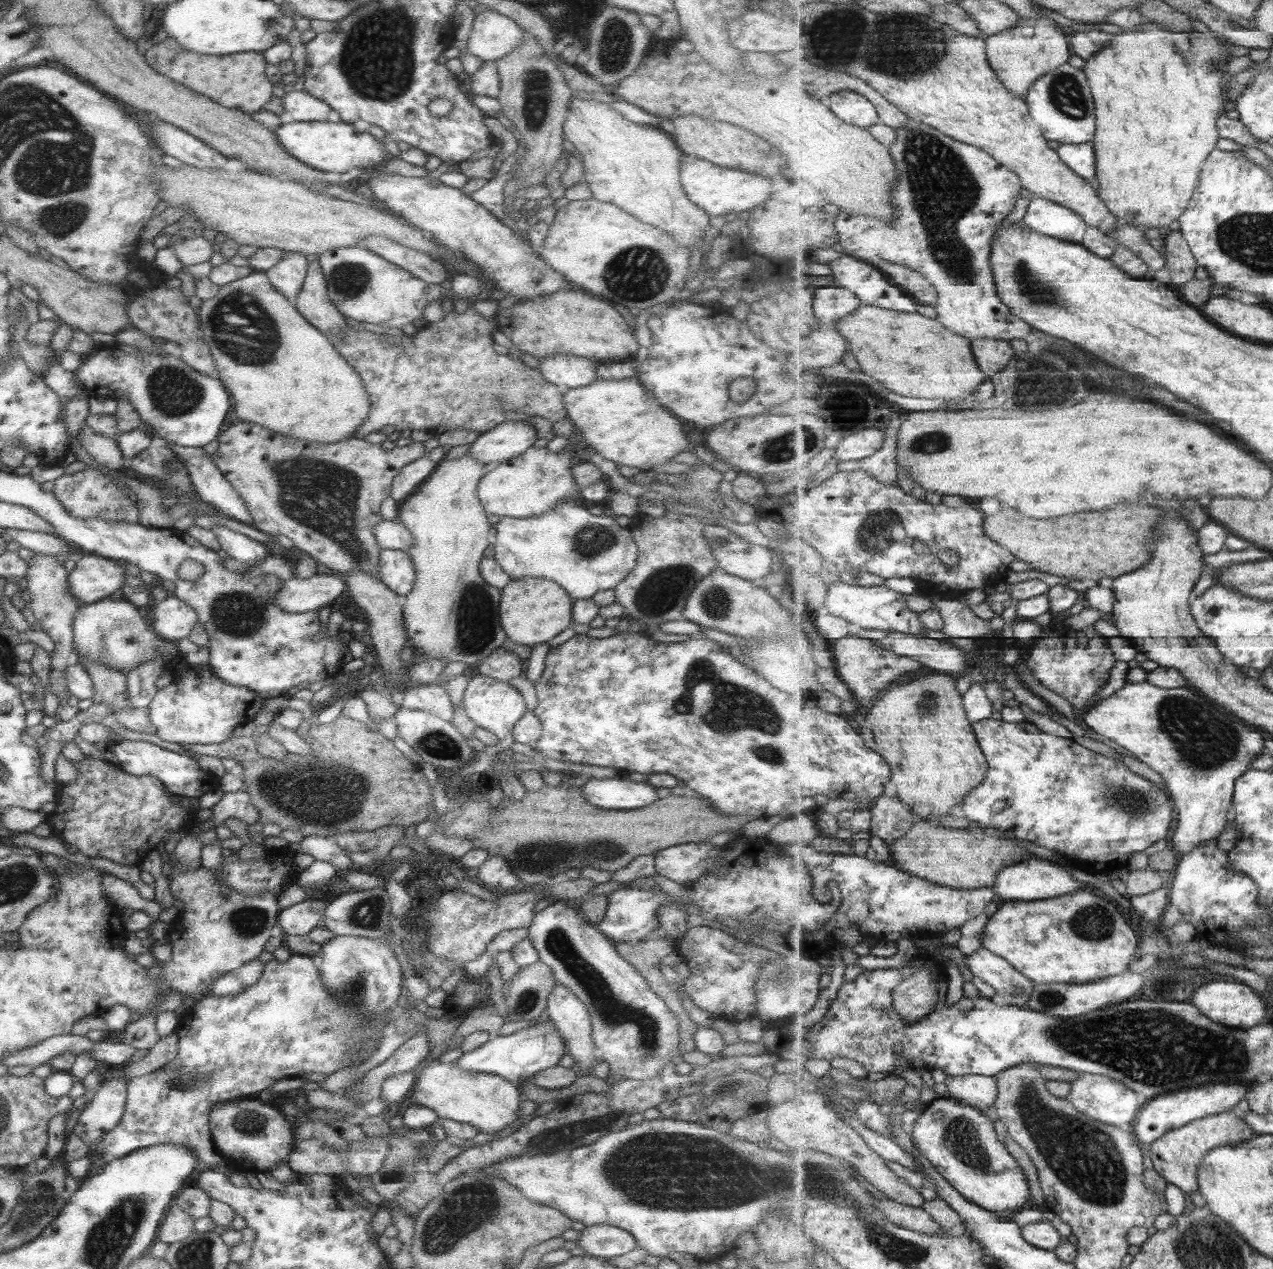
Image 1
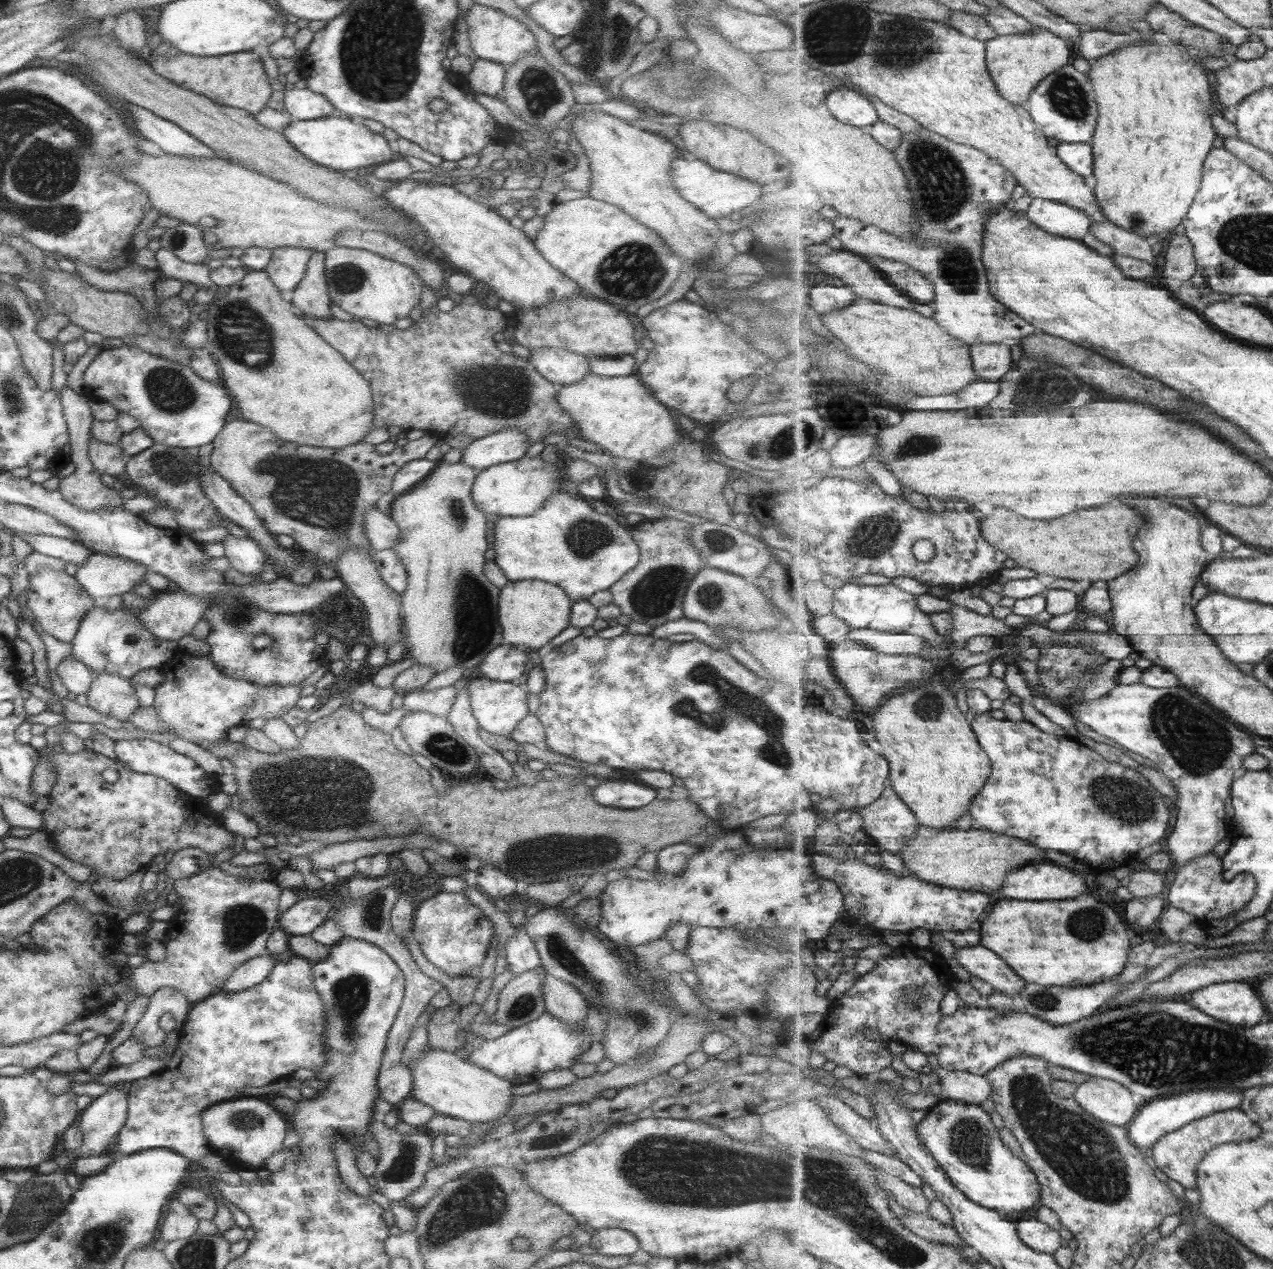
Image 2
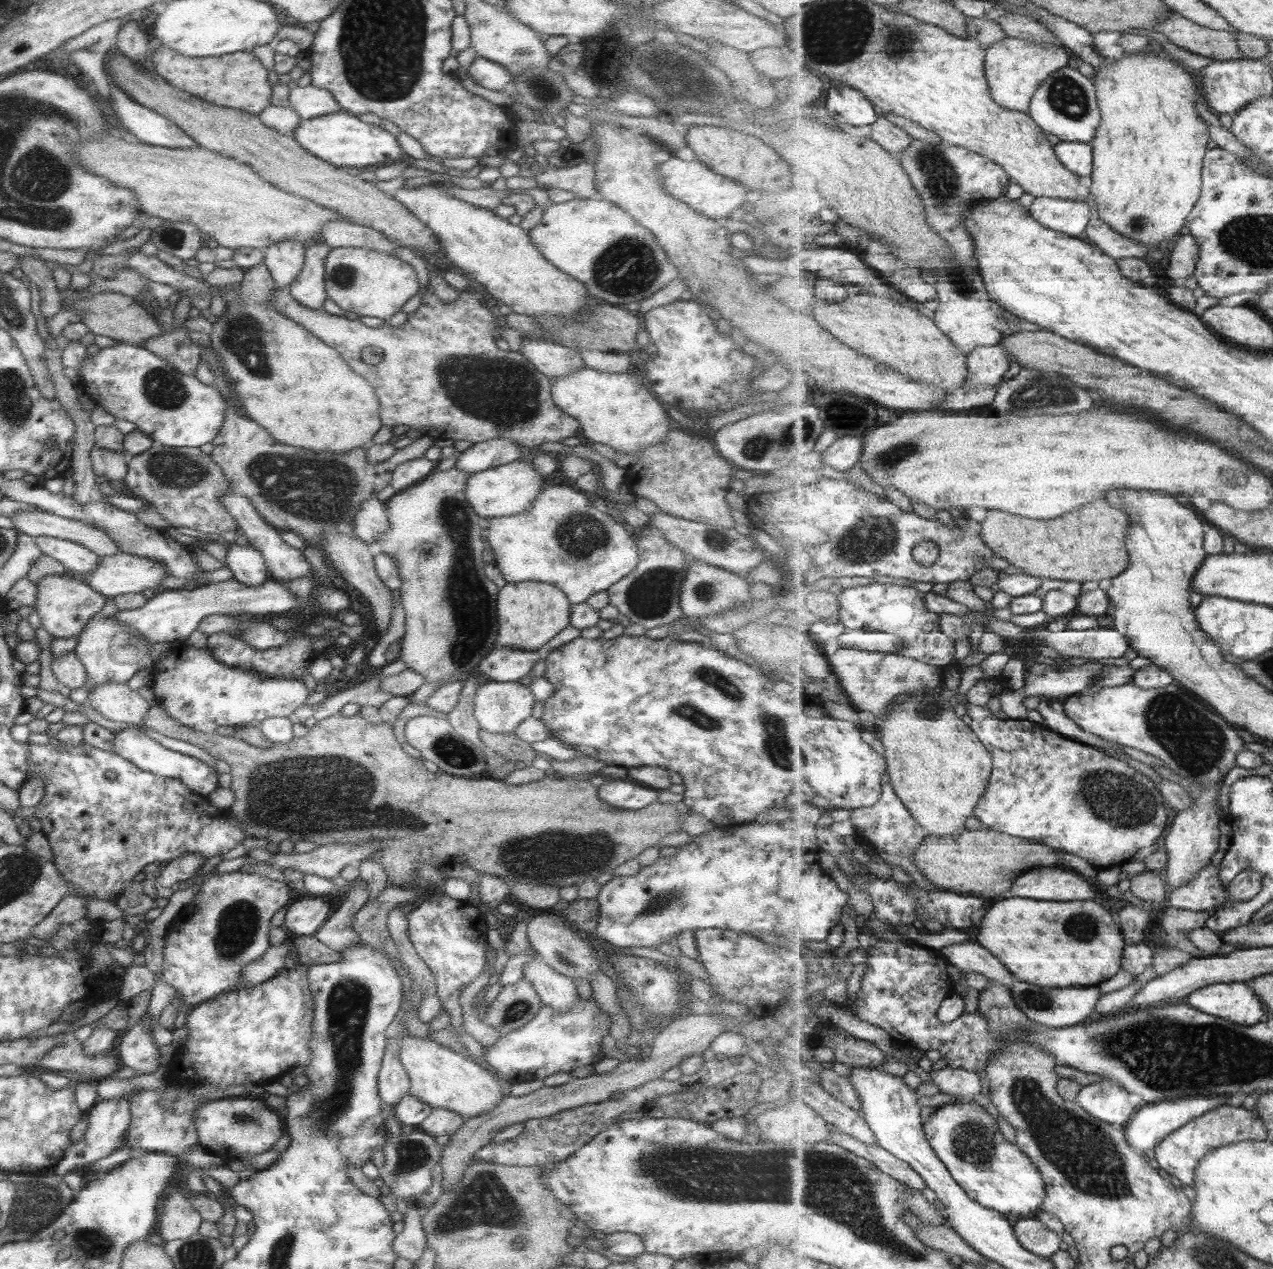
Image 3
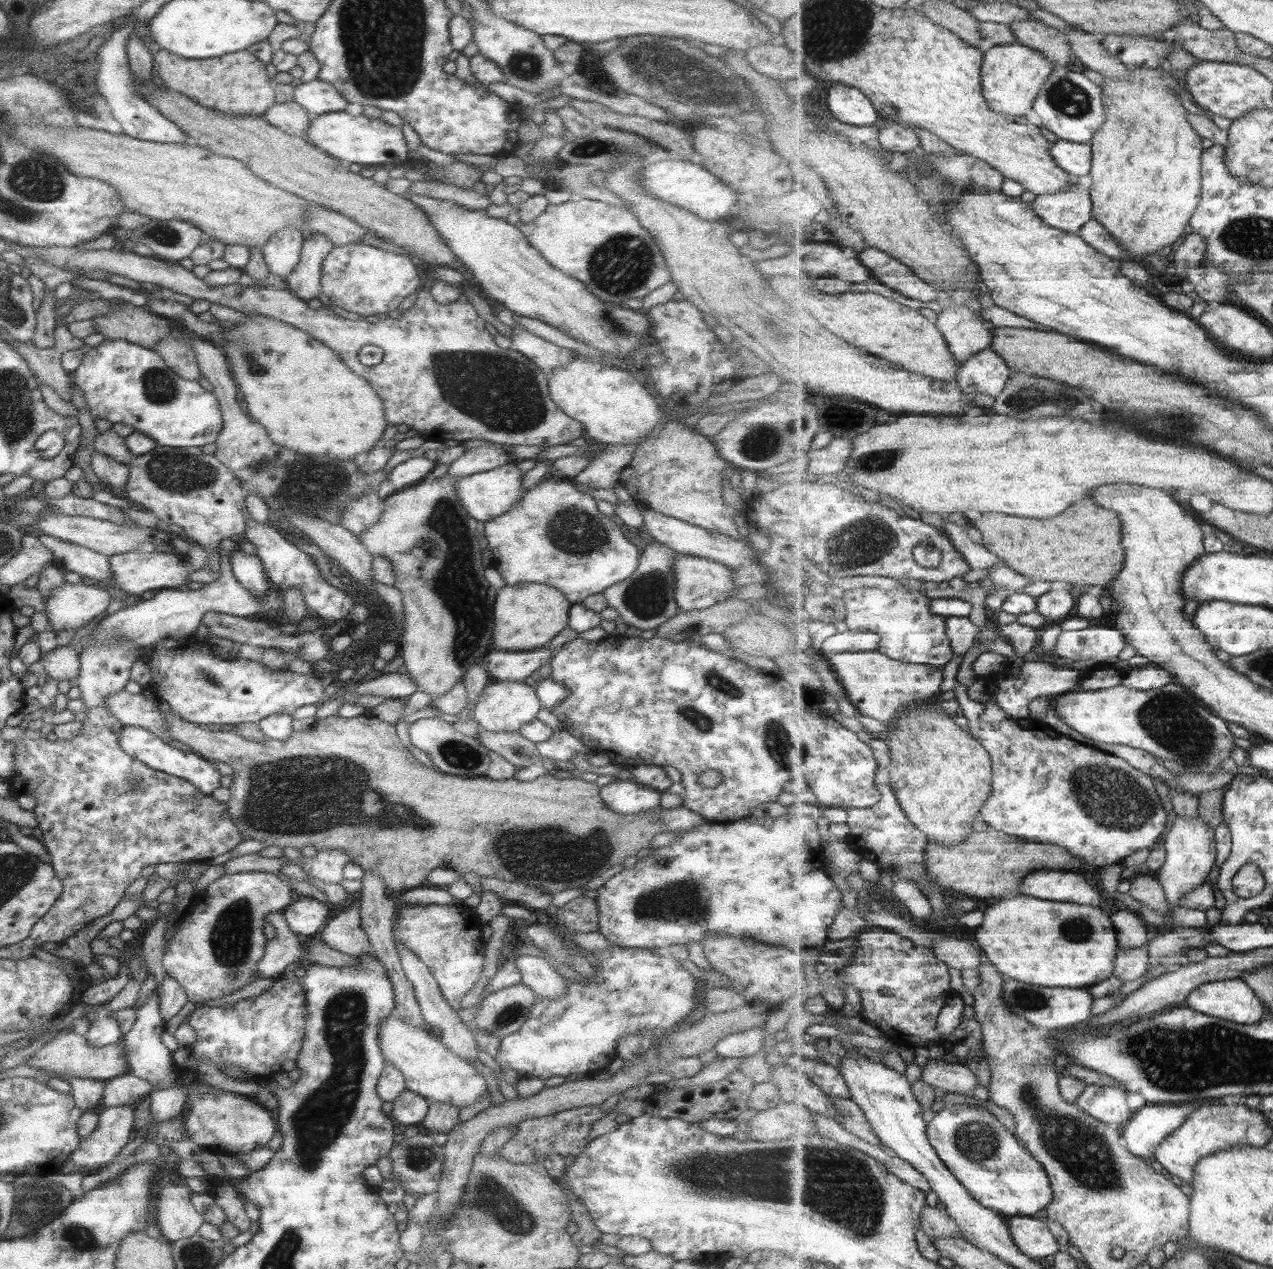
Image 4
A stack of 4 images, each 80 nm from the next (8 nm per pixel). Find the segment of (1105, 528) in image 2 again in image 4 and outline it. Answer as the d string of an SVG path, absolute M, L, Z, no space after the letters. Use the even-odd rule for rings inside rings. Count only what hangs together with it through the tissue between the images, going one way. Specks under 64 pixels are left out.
M1079 500L1061 516L1047 518L1047 522L991 512L971 523L981 532L982 545L987 550L1032 580L1063 580L1071 585L1090 584L1107 589L1124 567L1119 514L1095 506L1091 500Z

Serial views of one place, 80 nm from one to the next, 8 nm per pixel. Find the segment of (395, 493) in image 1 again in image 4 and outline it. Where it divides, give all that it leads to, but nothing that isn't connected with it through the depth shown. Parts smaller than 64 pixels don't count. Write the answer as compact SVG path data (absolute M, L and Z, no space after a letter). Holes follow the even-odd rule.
M414 457L397 464L387 472L387 482L395 492L419 484L435 467L435 462L425 457Z

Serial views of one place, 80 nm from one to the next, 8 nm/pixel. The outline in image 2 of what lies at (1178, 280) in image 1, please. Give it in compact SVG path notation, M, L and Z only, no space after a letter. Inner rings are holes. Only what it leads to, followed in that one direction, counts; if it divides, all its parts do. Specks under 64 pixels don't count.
M1175 235L1164 253L1163 276L1174 279L1175 285L1188 281L1198 272L1194 246L1187 235Z

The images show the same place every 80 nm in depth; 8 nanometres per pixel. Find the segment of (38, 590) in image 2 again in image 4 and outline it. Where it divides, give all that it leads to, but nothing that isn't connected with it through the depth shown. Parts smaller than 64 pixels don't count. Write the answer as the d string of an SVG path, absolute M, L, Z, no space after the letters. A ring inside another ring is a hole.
M66 582L50 592L44 613L53 633L75 632L105 611L110 599L104 589Z

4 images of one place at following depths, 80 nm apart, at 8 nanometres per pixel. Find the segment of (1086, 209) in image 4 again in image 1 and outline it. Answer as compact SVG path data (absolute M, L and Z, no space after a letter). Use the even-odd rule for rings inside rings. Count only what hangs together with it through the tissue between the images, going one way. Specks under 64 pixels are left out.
M1043 197L1031 199L1023 221L1041 234L1074 243L1083 242L1089 228L1078 212Z

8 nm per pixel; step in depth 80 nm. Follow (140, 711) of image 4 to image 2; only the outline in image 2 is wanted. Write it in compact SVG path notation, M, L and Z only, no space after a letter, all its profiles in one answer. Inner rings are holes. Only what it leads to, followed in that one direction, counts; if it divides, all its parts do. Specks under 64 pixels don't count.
M95 672L85 694L86 705L108 719L123 722L141 707L129 679L108 672Z

